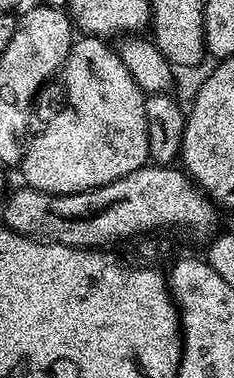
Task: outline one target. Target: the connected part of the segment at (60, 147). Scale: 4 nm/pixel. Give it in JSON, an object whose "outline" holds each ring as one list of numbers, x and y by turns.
{"outline":[[81,35,59,72,36,93,34,112,38,123,27,137,24,158,18,165,19,171,24,171,23,183,27,187,55,196,89,192,118,178,126,178,126,174,134,174,134,170,149,163,145,93,134,82,130,70,126,70,119,51,108,44,111,43,107,39]]}

